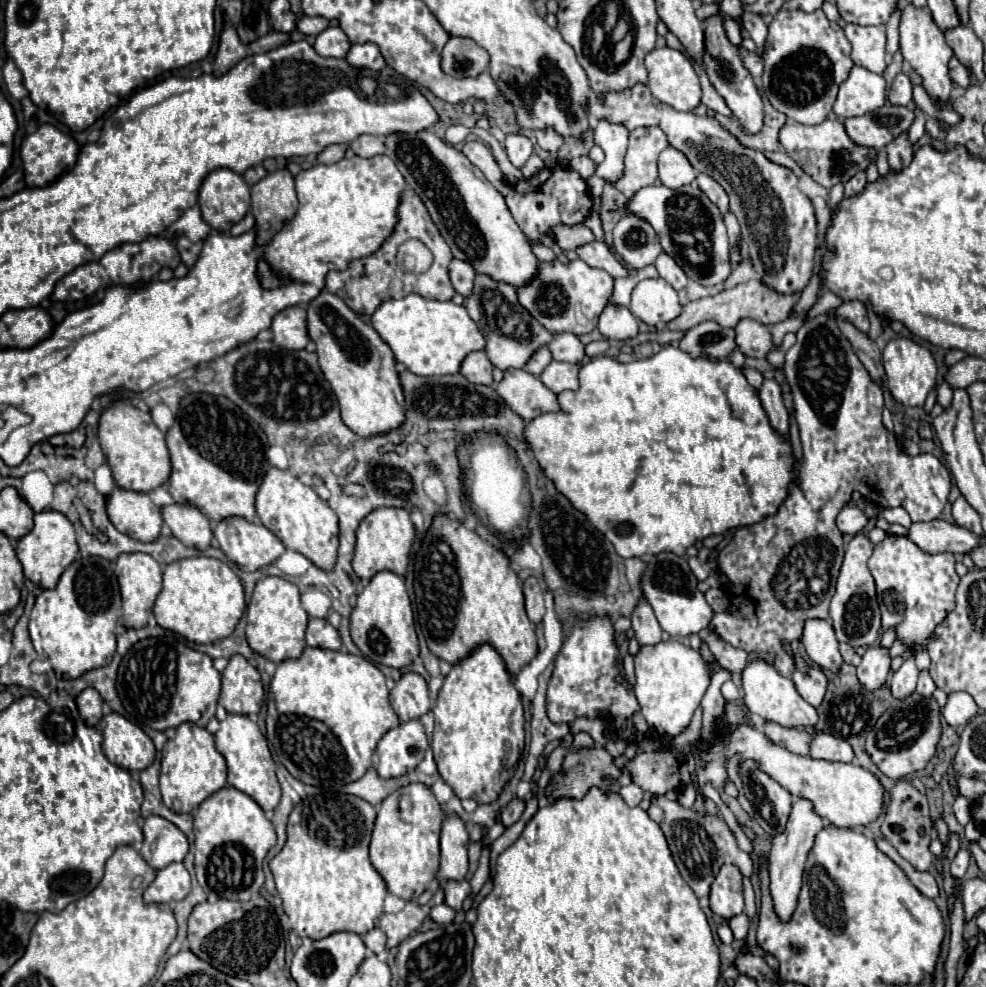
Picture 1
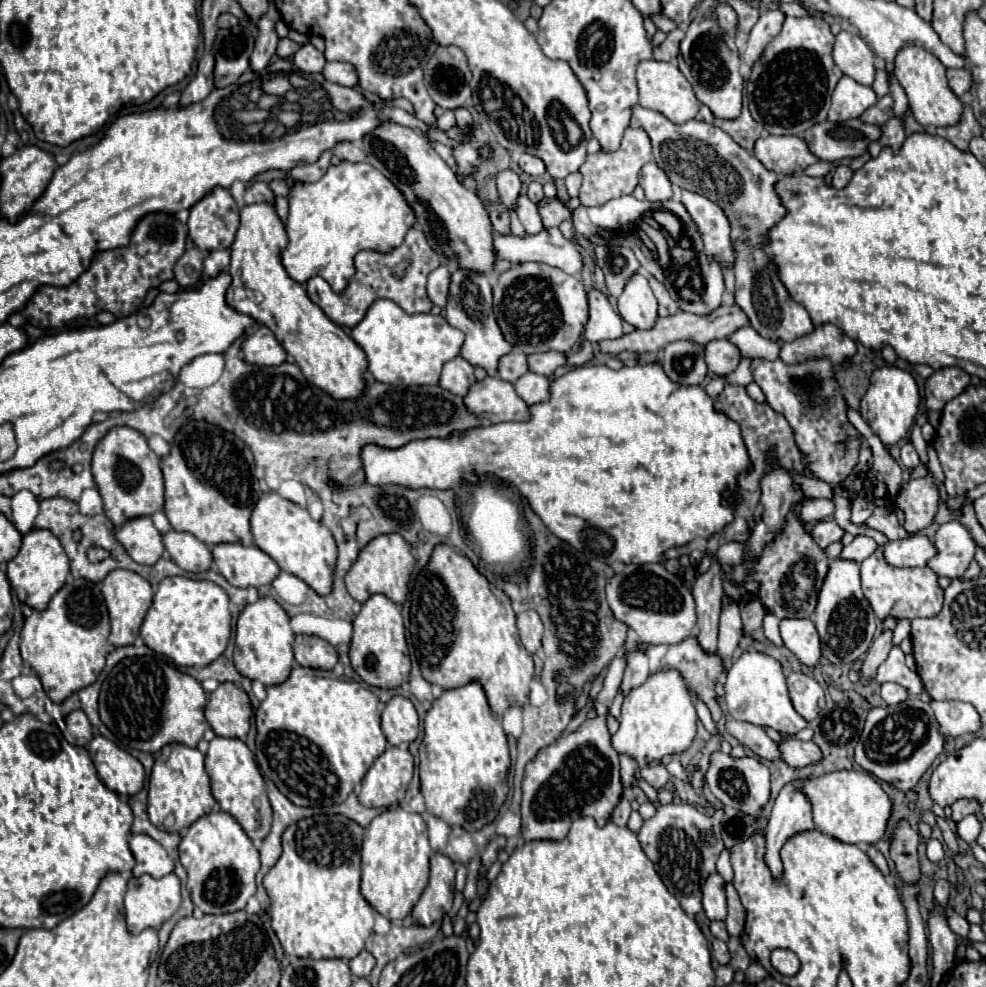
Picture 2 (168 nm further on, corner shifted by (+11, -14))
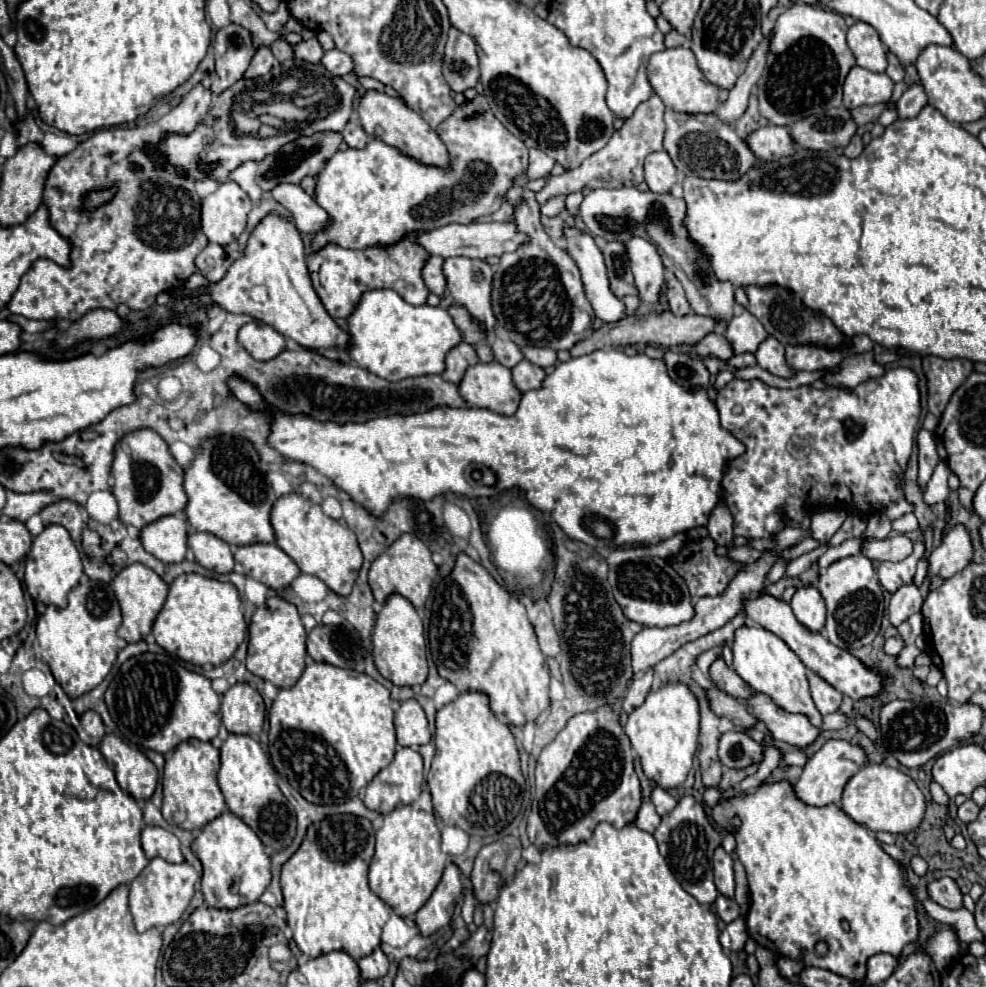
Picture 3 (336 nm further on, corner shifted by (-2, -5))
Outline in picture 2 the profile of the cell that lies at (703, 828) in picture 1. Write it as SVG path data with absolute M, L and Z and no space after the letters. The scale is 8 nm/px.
M671 802L657 808L657 814L643 822L639 830L639 842L647 858L655 864L657 874L669 888L669 892L679 900L681 908L695 916L701 912L701 888L705 880L715 874L715 862L725 850L719 830L719 814L707 816L691 804Z

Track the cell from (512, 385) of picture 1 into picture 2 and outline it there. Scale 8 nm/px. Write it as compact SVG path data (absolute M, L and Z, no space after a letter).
M487 376L483 382L475 382L469 390L469 394L465 396L465 406L469 408L469 412L473 412L477 418L481 418L483 422L489 424L501 424L501 422L527 422L531 418L529 414L529 406L527 402L515 392L511 382L505 382L501 378L493 378Z

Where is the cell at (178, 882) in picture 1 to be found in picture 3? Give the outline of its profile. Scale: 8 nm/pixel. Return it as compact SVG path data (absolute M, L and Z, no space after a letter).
M162 857L150 859L146 869L130 883L130 913L134 917L134 927L138 933L144 933L152 927L166 927L176 923L186 911L194 885L198 881L198 873L192 865L184 863L168 863Z

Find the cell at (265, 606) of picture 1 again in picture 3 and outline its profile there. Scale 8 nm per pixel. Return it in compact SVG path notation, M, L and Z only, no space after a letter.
M282 597L266 599L266 603L254 611L248 633L248 671L264 681L270 681L278 689L292 687L306 667L306 629L300 621L296 607Z

